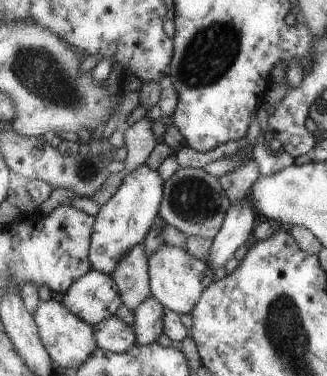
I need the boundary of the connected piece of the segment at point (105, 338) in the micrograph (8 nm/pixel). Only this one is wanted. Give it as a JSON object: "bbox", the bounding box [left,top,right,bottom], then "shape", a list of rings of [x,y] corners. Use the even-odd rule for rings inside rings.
{"bbox":[96,317,138,353],"shape":[[[119,317],[104,320],[96,326],[99,346],[114,353],[124,353],[138,343],[136,328]]]}

